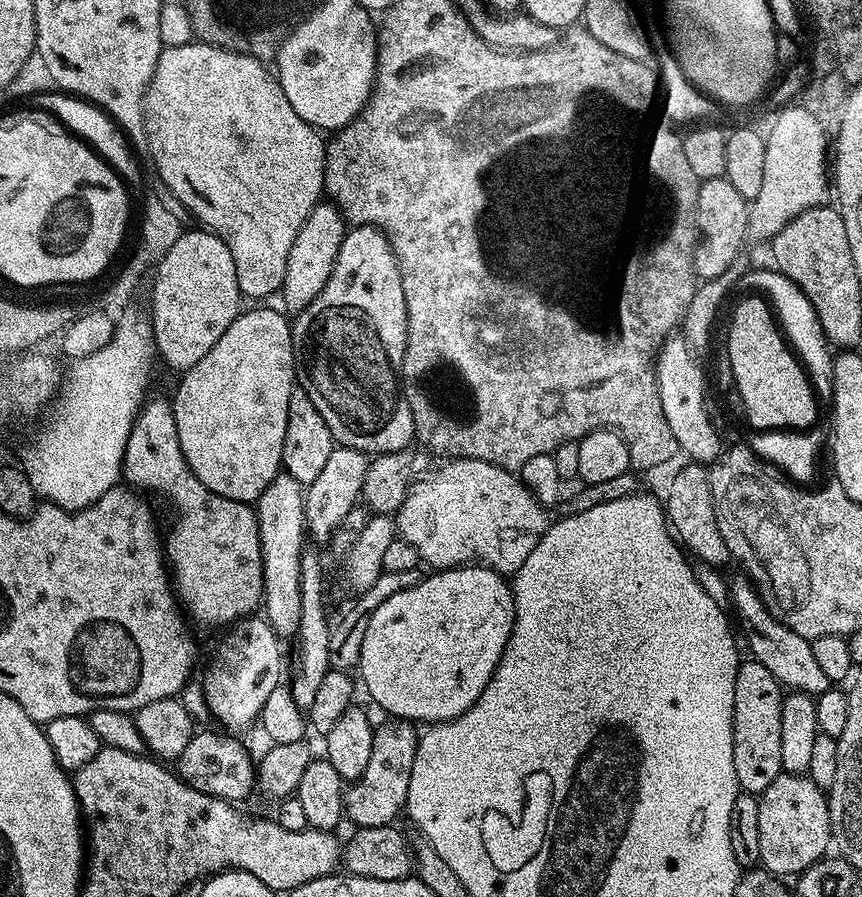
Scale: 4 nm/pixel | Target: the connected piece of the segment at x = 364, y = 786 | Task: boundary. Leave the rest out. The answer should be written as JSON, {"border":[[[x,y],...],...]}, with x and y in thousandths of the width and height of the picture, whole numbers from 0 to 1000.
{"border":[[[451,802],[450,806],[434,815],[434,836],[429,841],[429,854],[425,854],[418,868],[405,873],[399,885],[399,907],[413,918],[414,924],[451,921],[459,909],[470,904],[476,881],[476,858],[480,858],[484,808],[471,803]]]}

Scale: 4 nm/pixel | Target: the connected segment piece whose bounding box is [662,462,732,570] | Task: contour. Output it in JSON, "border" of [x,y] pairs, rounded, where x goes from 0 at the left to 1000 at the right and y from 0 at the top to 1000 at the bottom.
{"border":[[[806,515],[795,518],[795,522],[789,522],[781,528],[780,536],[775,540],[775,554],[769,554],[768,565],[773,579],[783,601],[804,621],[825,632],[839,634],[839,629],[846,628],[849,619],[842,609],[842,600],[838,600],[838,591],[833,591],[833,573],[828,573],[828,546],[824,542],[824,525],[818,518]]]}

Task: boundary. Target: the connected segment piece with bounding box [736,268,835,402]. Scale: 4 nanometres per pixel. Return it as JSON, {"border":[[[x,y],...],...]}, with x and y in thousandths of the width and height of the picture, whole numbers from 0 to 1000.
{"border":[[[898,299],[861,305],[855,311],[855,320],[858,322],[877,323],[881,329],[887,330],[898,344],[901,358],[910,371],[915,387],[925,396],[925,400],[934,409],[943,436],[956,448],[964,447],[966,439],[966,404],[969,401],[965,386],[962,384],[954,368],[954,361],[949,357],[948,347],[941,341],[940,334],[930,328],[926,319],[921,318],[911,307],[901,303]]]}

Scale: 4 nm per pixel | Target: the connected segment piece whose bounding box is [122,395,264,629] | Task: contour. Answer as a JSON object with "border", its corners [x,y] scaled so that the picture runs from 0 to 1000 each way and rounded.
{"border":[[[179,441],[168,445],[153,472],[142,531],[154,545],[167,551],[177,548],[200,565],[204,581],[193,593],[189,608],[203,663],[234,699],[259,701],[294,686],[306,668],[297,567],[281,557],[258,555],[230,537],[206,493],[198,445]]]}

